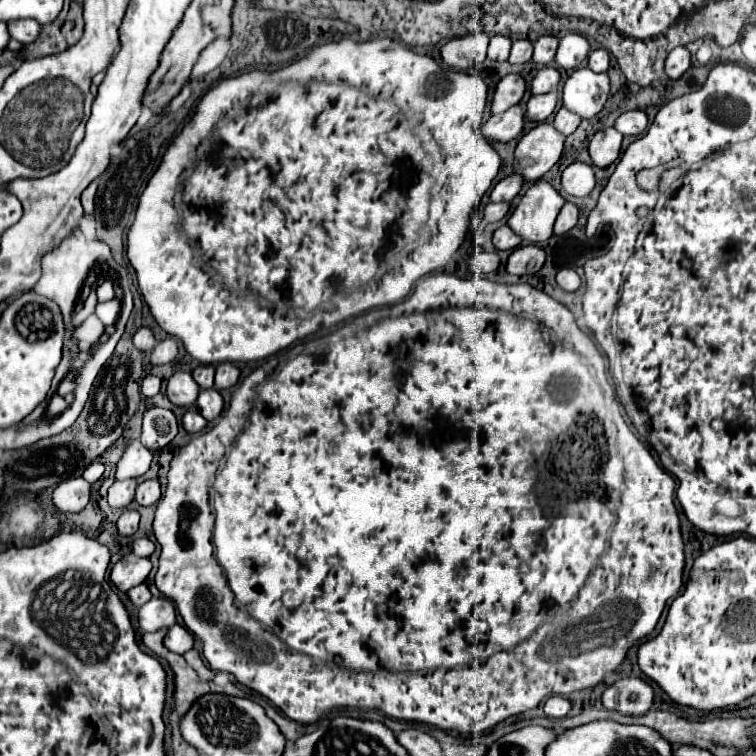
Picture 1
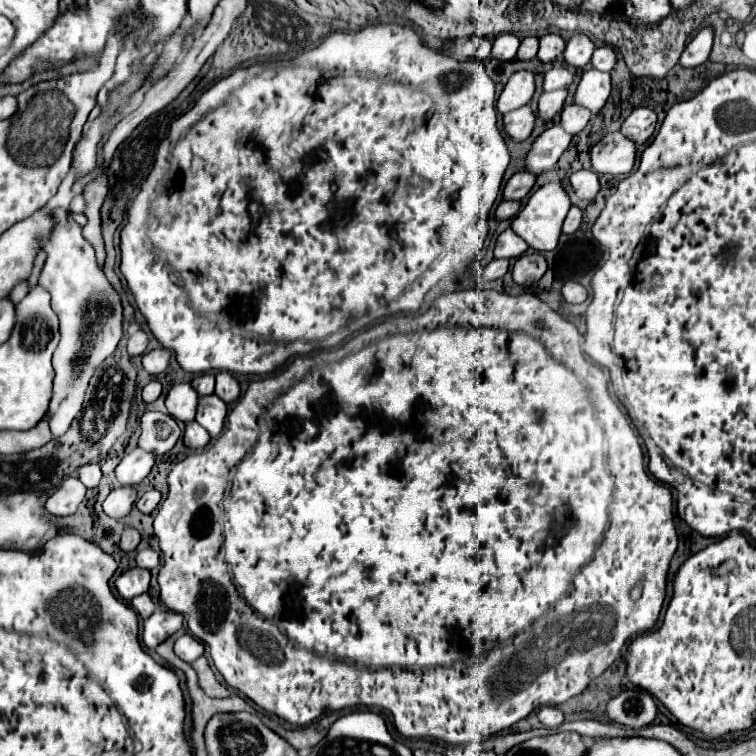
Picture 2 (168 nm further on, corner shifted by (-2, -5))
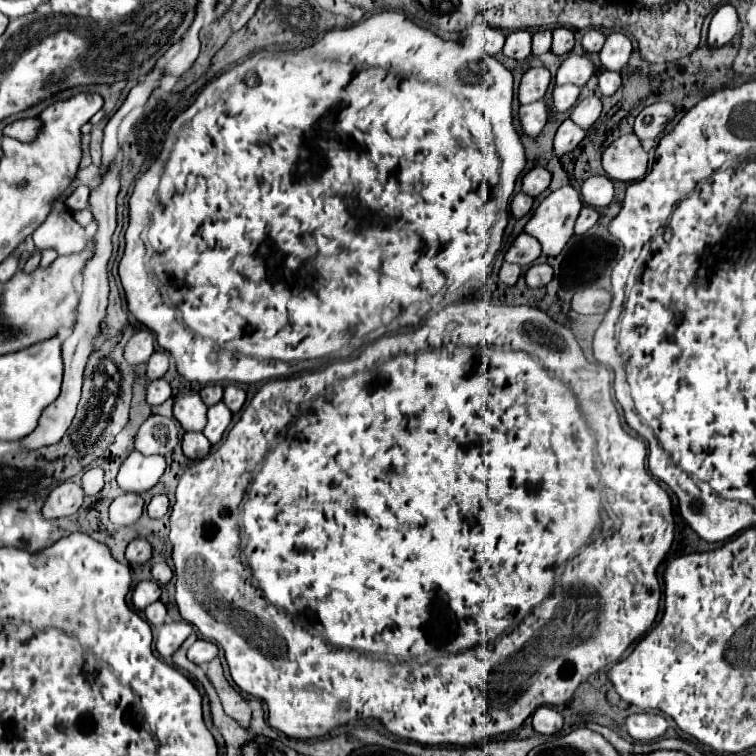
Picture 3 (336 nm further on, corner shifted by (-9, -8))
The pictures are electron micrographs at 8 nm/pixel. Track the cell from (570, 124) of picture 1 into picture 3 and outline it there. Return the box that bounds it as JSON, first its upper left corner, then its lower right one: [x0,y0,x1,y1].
[571,96,603,130]

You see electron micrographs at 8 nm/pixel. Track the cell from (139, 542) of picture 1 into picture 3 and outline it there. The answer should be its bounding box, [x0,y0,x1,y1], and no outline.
[151,562,173,584]

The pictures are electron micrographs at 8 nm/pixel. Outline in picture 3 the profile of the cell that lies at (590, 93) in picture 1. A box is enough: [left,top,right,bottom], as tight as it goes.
[599,70,621,96]

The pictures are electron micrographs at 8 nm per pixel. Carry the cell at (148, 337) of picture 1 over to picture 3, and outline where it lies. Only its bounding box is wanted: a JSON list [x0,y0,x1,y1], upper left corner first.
[125,330,155,366]

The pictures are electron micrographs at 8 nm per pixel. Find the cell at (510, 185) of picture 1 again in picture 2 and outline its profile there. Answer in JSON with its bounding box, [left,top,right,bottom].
[504,171,536,201]

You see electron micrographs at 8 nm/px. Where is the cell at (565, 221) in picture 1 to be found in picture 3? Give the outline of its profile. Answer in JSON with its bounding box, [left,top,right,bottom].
[575,206,599,234]

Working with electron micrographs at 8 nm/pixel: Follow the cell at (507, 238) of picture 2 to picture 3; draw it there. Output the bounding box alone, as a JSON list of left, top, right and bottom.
[505,232,541,266]

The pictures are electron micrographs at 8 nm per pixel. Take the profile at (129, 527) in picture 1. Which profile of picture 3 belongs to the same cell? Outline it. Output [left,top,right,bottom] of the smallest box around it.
[125,538,153,564]

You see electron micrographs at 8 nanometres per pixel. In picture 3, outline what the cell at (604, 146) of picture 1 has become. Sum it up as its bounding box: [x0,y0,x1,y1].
[603,134,647,182]

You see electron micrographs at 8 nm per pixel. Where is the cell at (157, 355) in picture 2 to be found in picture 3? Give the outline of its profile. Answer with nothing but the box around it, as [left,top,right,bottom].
[147,352,169,380]

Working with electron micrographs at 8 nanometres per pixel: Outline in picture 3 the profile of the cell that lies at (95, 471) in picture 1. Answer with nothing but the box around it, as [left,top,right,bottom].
[81,468,103,496]

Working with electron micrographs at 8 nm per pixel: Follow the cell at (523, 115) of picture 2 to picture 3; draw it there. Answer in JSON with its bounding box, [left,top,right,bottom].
[519,100,549,136]

